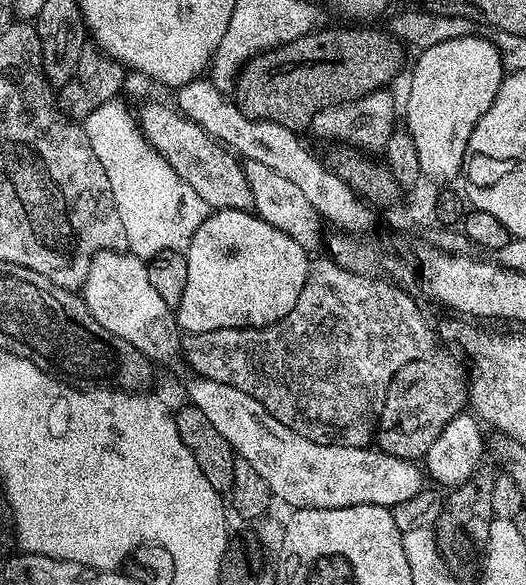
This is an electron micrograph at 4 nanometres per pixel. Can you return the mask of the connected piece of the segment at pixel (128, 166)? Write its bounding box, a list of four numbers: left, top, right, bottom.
[84,98,212,261]

